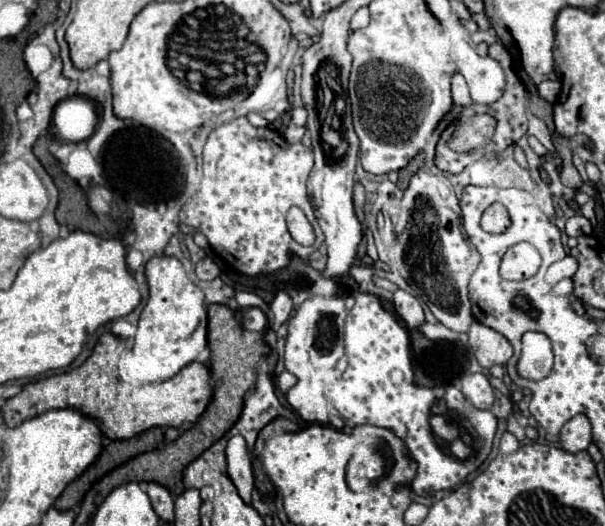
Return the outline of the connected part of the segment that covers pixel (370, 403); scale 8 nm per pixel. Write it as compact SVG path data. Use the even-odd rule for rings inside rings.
M357 293L355 307L347 313L345 319L345 355L347 355L347 369L343 377L331 385L327 391L329 403L339 411L353 425L377 425L393 429L397 437L401 437L407 447L409 455L419 463L417 477L411 483L413 493L417 495L431 495L441 489L453 489L463 483L489 455L493 435L497 429L497 419L491 411L481 411L471 407L463 393L449 387L417 387L415 373L411 363L411 343L409 331L383 309L381 299L371 293ZM437 407L445 407L447 411L465 411L465 421L473 429L473 433L481 441L481 453L475 459L459 459L453 453L443 453L443 449L435 441L435 433L429 425L429 417L437 413Z

